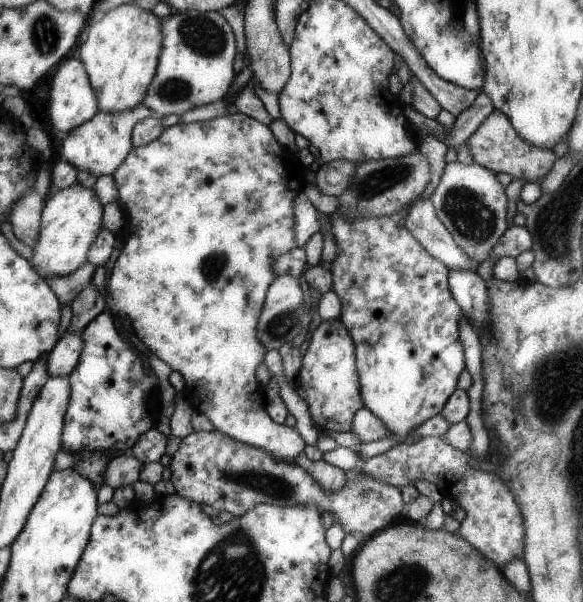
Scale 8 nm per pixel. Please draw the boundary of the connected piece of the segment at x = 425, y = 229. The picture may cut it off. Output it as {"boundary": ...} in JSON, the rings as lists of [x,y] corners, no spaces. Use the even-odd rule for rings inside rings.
{"boundary":[[[419,198],[407,209],[403,228],[424,248],[428,255],[450,270],[476,273],[480,262],[474,257],[467,256],[453,242],[446,228],[436,217],[434,208],[428,199]]]}

